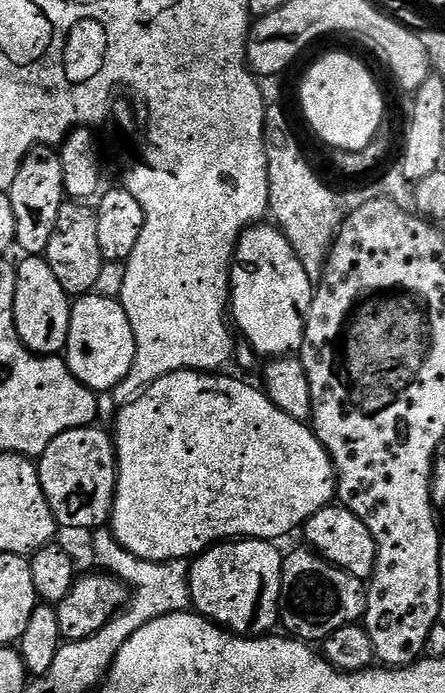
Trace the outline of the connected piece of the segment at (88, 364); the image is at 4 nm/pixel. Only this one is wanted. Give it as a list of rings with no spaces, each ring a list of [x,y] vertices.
[[[89,294],[81,296],[72,304],[70,314],[70,330],[68,331],[68,347],[66,349],[66,363],[68,369],[88,388],[97,394],[111,393],[130,374],[130,366],[134,366],[134,330],[130,330],[130,318],[126,318],[126,310],[120,305],[119,299],[108,296]]]

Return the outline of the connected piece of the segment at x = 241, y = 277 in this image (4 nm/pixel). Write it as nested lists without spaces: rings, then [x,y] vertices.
[[[261,222],[245,228],[232,257],[230,316],[238,332],[240,327],[239,335],[254,346],[257,356],[279,358],[299,353],[313,291],[313,277],[306,274],[294,246],[279,227]]]

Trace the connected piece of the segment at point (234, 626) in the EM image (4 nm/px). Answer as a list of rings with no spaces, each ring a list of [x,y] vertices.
[[[243,538],[235,542],[221,542],[214,544],[199,556],[191,561],[190,571],[188,574],[188,589],[192,595],[192,608],[195,609],[199,615],[206,617],[214,624],[220,625],[221,628],[237,635],[237,636],[262,636],[273,631],[272,627],[277,627],[280,619],[280,579],[282,578],[282,566],[284,565],[284,556],[279,552],[275,543],[267,540],[245,540]]]

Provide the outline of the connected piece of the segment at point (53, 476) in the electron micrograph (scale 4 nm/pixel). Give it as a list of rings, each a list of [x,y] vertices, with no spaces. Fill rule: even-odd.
[[[100,426],[75,428],[66,430],[46,446],[46,450],[38,457],[42,490],[50,502],[50,510],[54,514],[57,525],[64,528],[92,528],[100,530],[112,519],[112,503],[116,497],[116,445],[113,437],[108,436]]]

